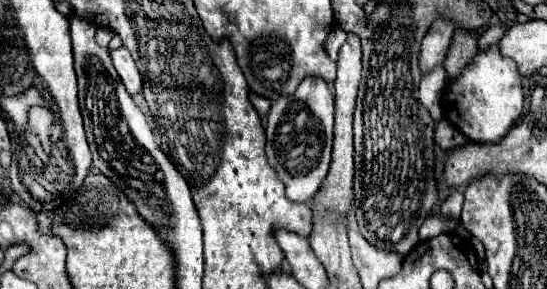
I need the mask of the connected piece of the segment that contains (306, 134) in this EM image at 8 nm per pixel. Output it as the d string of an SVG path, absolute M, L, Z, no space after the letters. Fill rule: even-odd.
M306 77L292 95L282 95L272 103L266 123L266 155L286 185L288 199L308 203L328 175L334 129L334 95L332 81Z

